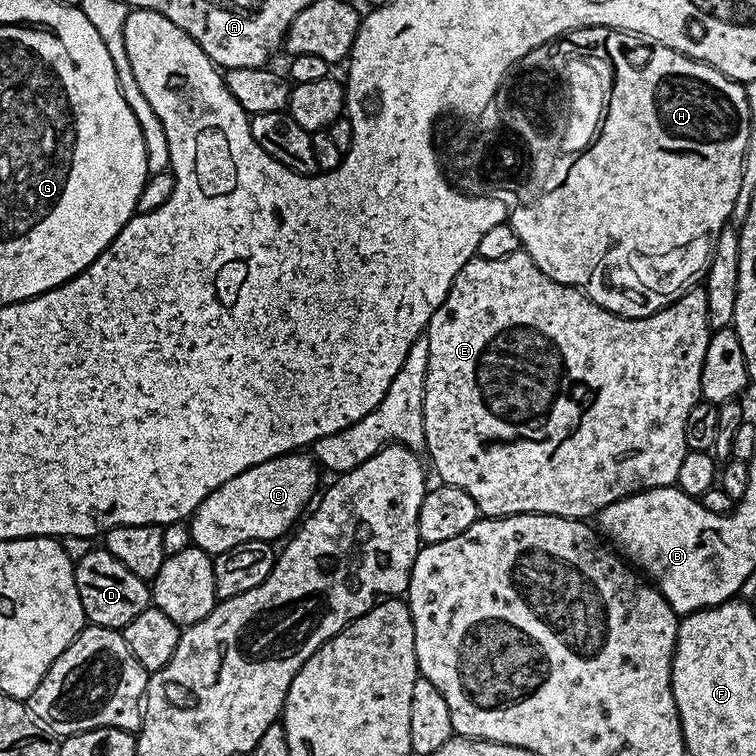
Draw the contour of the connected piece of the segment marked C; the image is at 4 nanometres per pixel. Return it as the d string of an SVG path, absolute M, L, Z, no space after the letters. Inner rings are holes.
M304 450L287 452L285 456L270 458L250 466L250 470L242 470L242 474L230 478L230 482L222 482L222 486L215 488L196 507L187 525L191 543L215 558L222 554L222 550L238 546L238 542L276 542L301 519L302 513L317 495L319 474L317 461Z

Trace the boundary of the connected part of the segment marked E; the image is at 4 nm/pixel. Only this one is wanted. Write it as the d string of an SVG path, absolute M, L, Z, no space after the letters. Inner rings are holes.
M523 250L510 254L506 258L498 258L497 260L475 255L471 260L467 260L464 263L462 270L458 270L458 274L454 278L454 282L450 286L442 306L438 306L438 310L434 310L434 314L430 318L426 335L428 345L430 346L430 358L428 359L428 369L426 370L426 390L424 391L424 447L426 449L426 456L430 464L430 459L432 459L432 464L436 467L437 474L441 476L439 479L443 483L454 486L458 490L466 490L466 494L470 494L470 498L474 498L477 513L483 514L488 518L533 515L561 516L567 520L587 521L589 518L599 514L606 506L610 506L619 500L625 500L627 496L633 496L635 492L646 492L650 488L667 488L675 485L678 478L678 469L682 467L682 458L688 452L688 447L686 446L686 414L690 414L692 407L701 399L700 379L702 378L702 362L706 358L706 346L708 345L708 337L710 335L706 290L703 286L688 289L673 304L668 304L665 308L658 309L658 311L646 318L626 318L606 310L602 306L598 306L590 297L585 296L579 288L571 288L568 284L554 282L546 274L542 274L542 270L538 270L536 263Z

